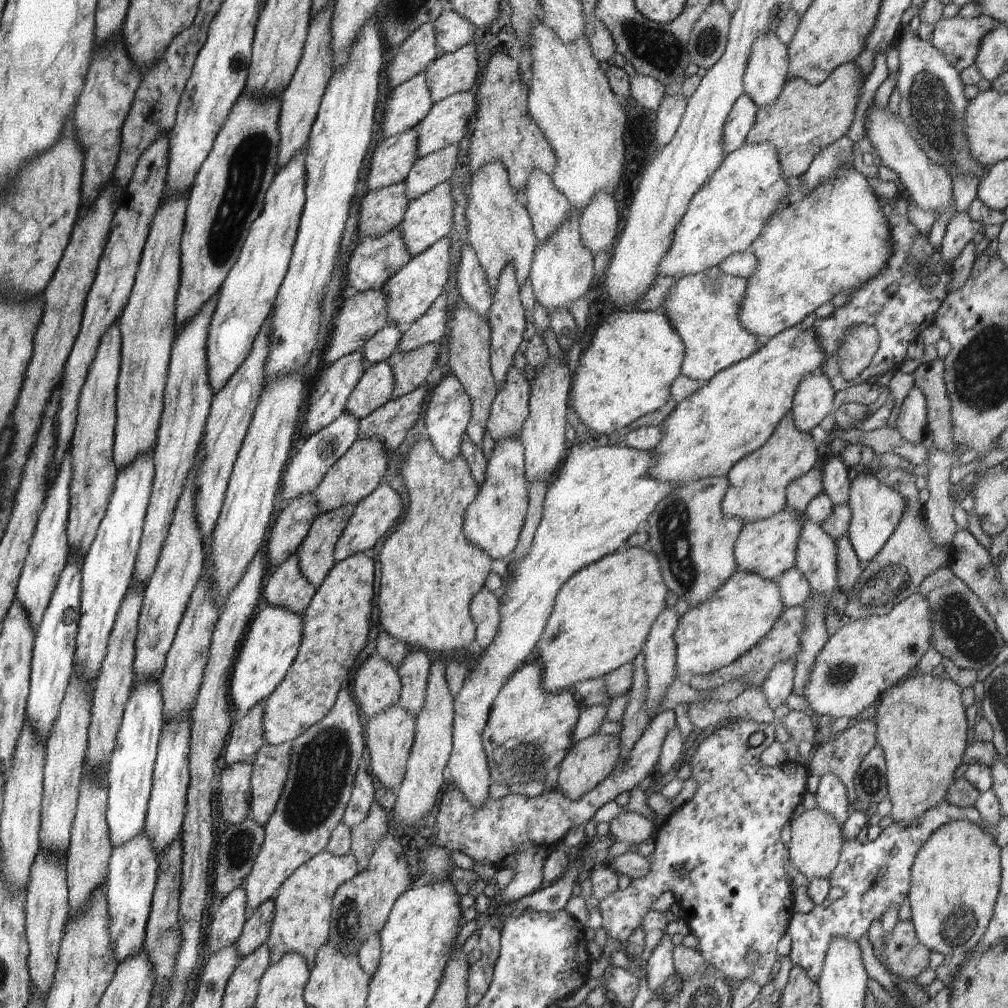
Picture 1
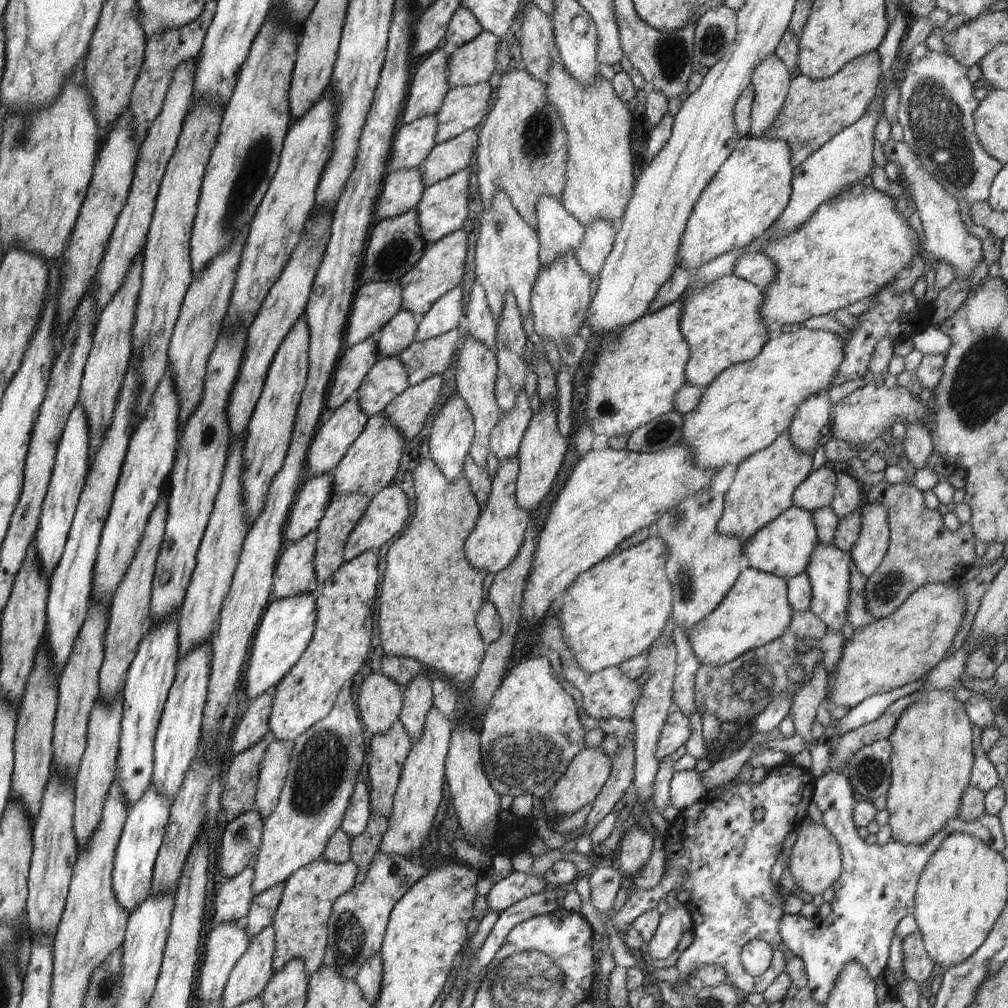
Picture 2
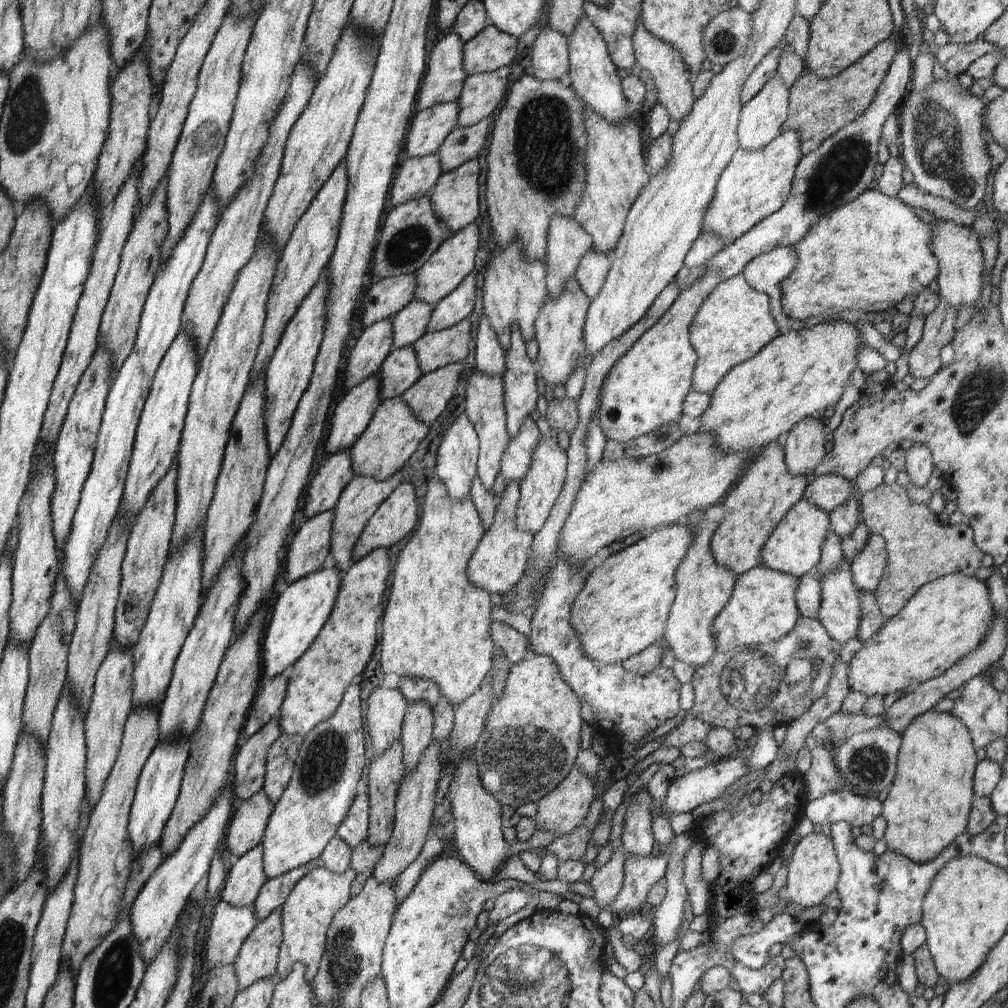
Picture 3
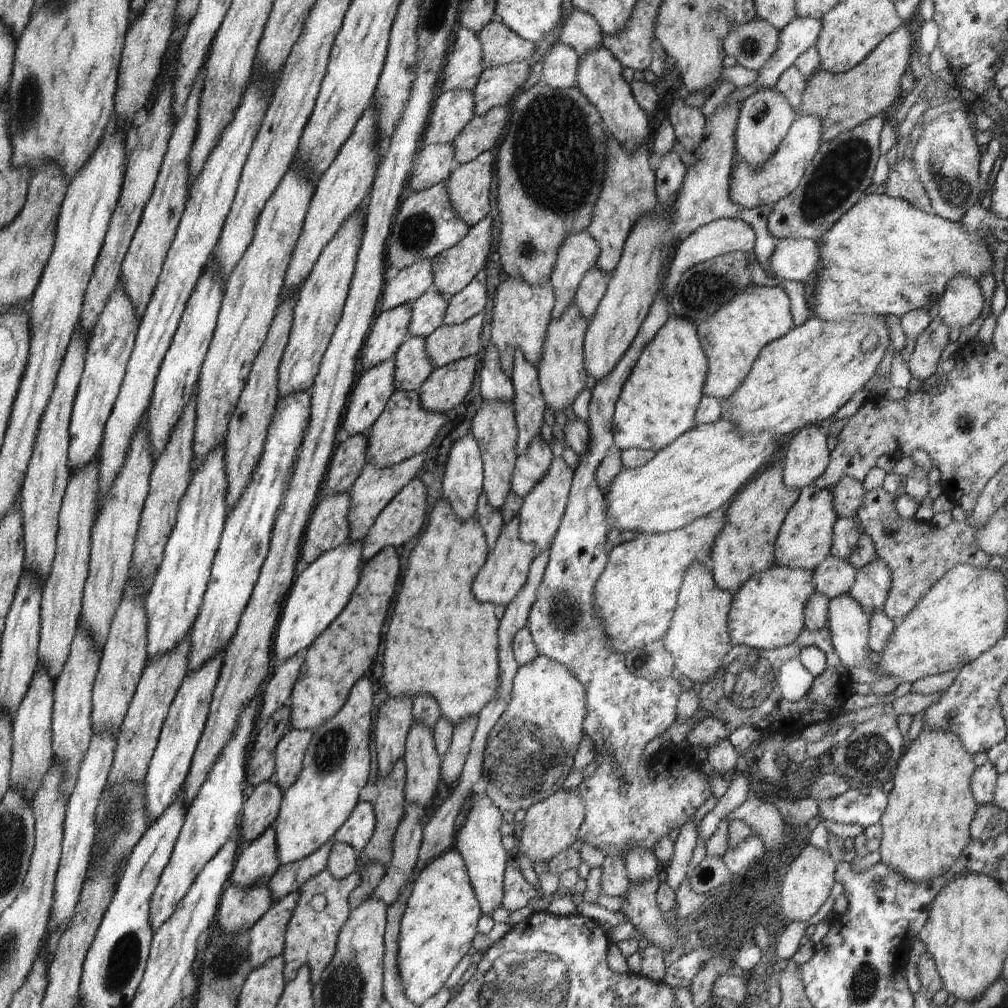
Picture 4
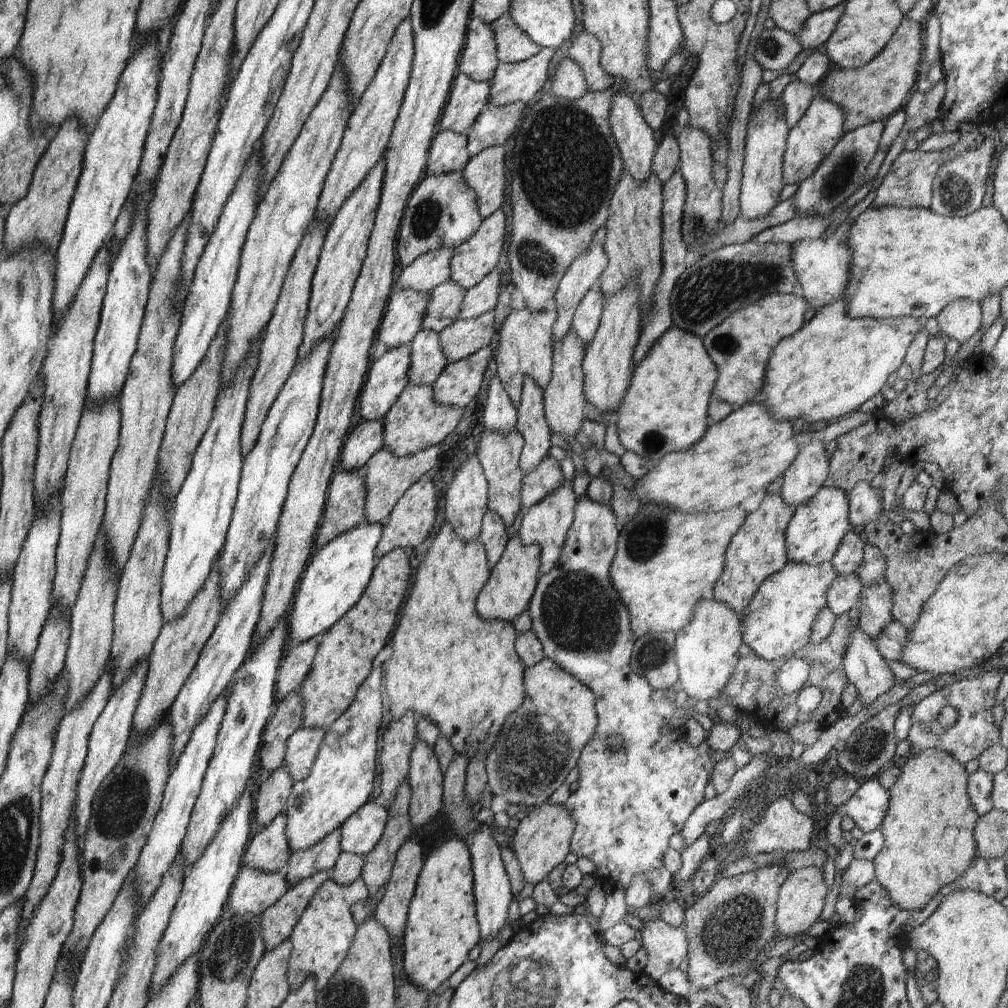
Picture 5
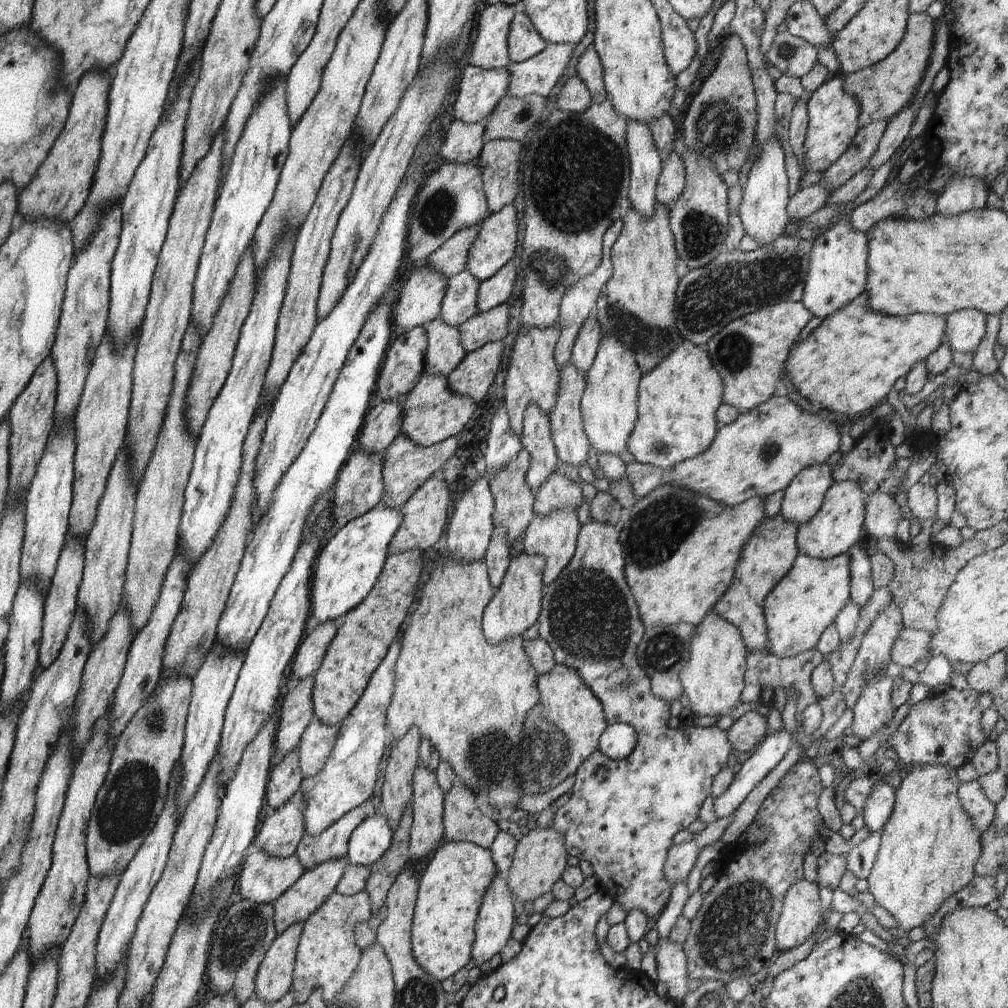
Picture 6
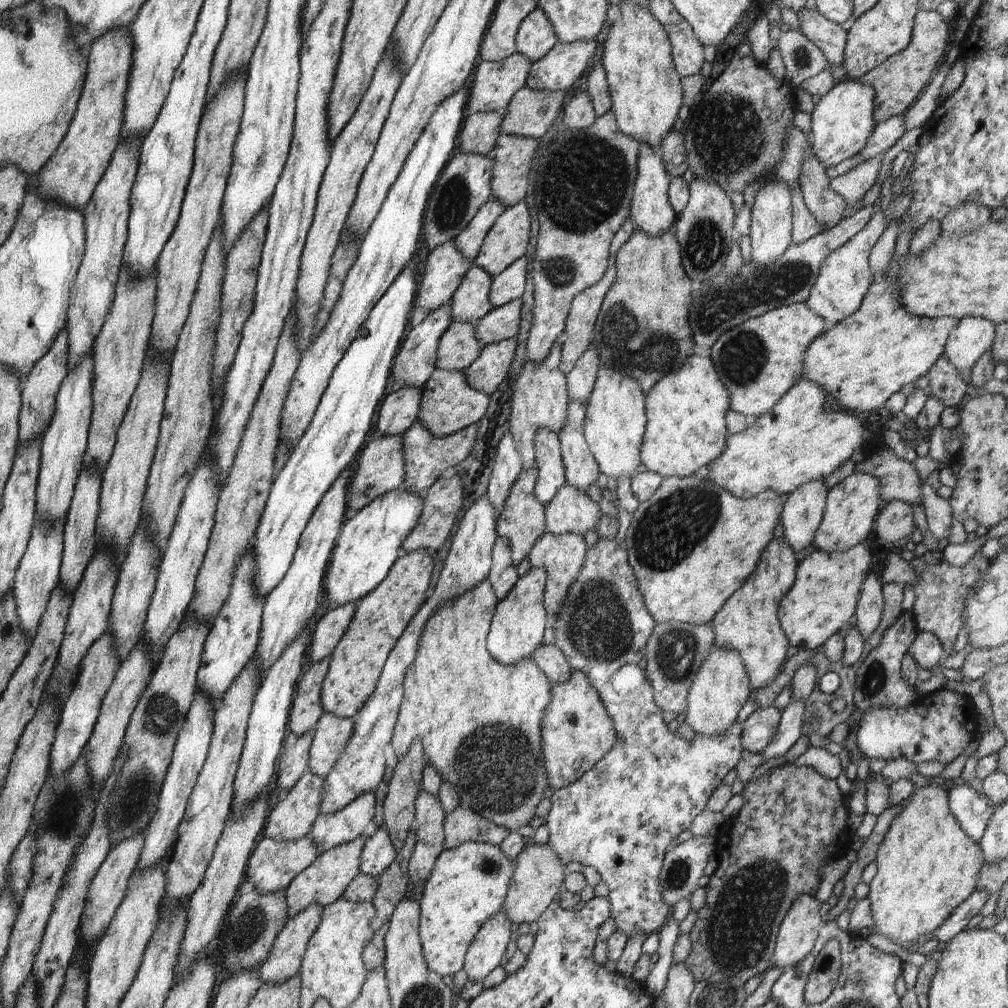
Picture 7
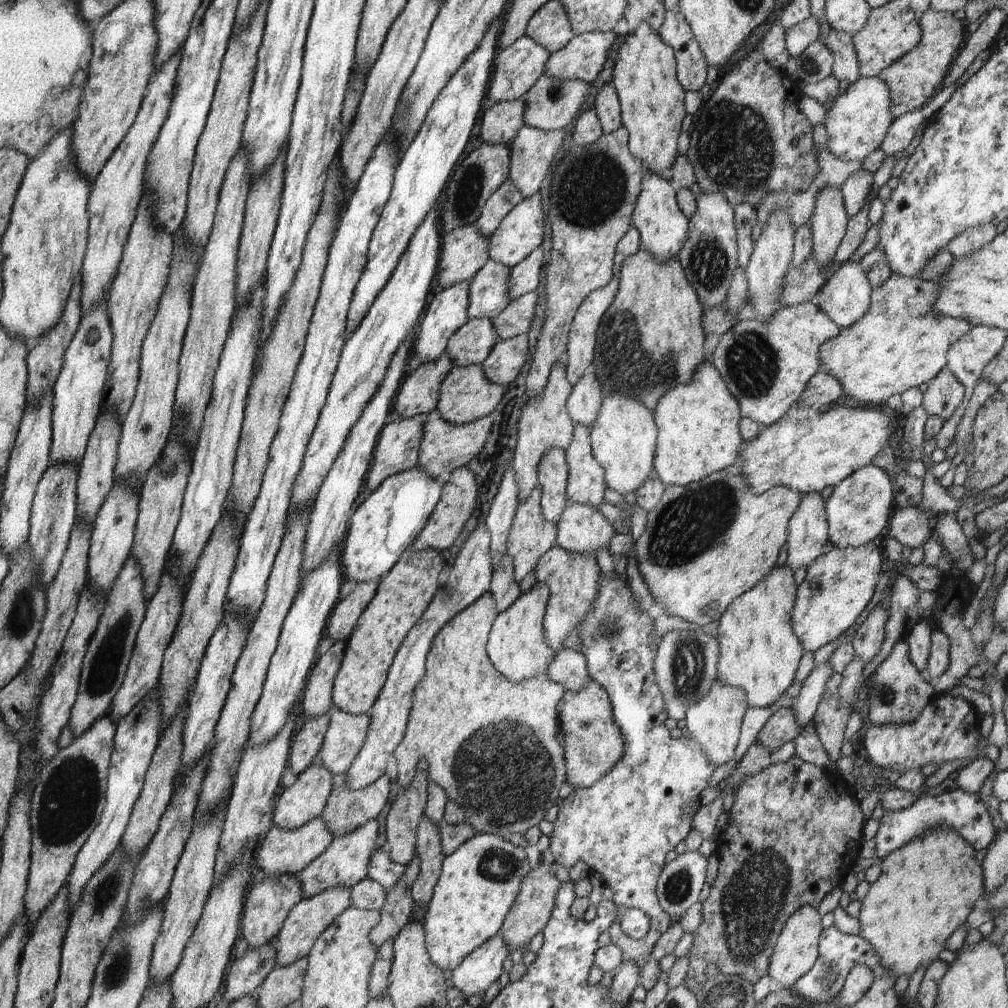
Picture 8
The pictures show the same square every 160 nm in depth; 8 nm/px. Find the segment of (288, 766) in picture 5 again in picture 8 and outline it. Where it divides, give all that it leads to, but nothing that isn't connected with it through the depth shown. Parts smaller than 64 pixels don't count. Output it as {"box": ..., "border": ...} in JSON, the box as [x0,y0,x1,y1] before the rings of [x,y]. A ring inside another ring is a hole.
{"box":[316,705,369,775],"border":[[[331,705],[328,730],[316,756],[333,775],[346,773],[367,735],[369,714],[351,715]]]}

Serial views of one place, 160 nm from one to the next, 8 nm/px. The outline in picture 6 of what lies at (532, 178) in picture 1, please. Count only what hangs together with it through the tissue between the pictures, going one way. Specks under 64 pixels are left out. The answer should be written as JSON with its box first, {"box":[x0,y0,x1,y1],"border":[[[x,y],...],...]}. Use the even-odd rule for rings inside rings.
{"box":[554,217,624,370],"border":[[[621,217],[619,220],[616,220],[616,222],[613,223],[610,228],[608,228],[608,231],[606,234],[604,234],[604,240],[602,242],[602,251],[604,254],[602,254],[600,266],[598,266],[598,268],[596,268],[592,274],[588,274],[584,280],[580,280],[580,282],[578,282],[578,284],[574,284],[572,288],[568,288],[568,292],[564,294],[564,298],[562,298],[560,312],[558,314],[558,318],[556,318],[556,328],[559,330],[560,338],[558,338],[554,352],[554,361],[556,362],[559,370],[562,370],[562,368],[564,368],[564,366],[571,361],[571,354],[574,342],[576,342],[576,338],[578,336],[578,332],[580,332],[582,324],[586,322],[589,316],[593,314],[597,308],[598,296],[600,296],[600,292],[602,291],[602,288],[604,288],[604,284],[607,284],[608,280],[612,278],[612,246],[614,246],[616,240],[618,240],[618,236],[620,236],[622,226],[624,226],[623,217]]]}

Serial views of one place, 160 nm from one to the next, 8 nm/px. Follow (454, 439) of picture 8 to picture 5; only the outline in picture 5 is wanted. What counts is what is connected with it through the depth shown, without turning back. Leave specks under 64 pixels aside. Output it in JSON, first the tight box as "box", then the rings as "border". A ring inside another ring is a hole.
{"box":[363,446,441,523],"border":[[[431,446],[423,451],[407,457],[394,456],[388,449],[380,449],[372,455],[365,464],[363,473],[365,480],[365,520],[368,523],[381,523],[393,511],[394,505],[400,497],[417,480],[424,478],[424,474],[436,466],[441,446]]]}

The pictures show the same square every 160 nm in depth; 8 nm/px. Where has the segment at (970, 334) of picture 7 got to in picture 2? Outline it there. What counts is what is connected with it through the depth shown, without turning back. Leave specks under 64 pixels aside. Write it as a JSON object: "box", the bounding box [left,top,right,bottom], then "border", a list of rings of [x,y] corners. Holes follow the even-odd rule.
{"box":[883,137,983,279],"border":[[[892,137],[883,144],[884,156],[888,163],[899,168],[901,180],[906,180],[912,189],[914,208],[919,212],[925,238],[922,240],[922,251],[928,253],[938,261],[944,261],[953,266],[956,277],[968,279],[969,275],[983,260],[982,241],[972,236],[964,222],[960,219],[958,200],[944,190],[944,187],[921,167],[913,150],[903,140],[894,140]]]}

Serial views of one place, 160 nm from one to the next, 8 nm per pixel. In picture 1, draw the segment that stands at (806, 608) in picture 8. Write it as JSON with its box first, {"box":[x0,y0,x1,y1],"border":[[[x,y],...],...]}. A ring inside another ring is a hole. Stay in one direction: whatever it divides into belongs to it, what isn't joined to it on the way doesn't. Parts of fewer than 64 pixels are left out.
{"box":[673,571,786,676],"border":[[[734,571],[732,576],[718,590],[712,592],[709,599],[692,605],[679,619],[673,634],[676,643],[675,671],[676,676],[704,676],[720,670],[734,662],[739,656],[747,653],[758,640],[772,628],[780,613],[786,609],[775,581],[764,580],[761,576],[746,571]]]}

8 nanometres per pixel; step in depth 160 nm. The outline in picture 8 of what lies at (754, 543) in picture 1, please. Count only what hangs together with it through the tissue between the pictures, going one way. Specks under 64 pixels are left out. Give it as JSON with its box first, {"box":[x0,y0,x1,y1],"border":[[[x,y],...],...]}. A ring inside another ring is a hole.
{"box":[825,464,894,549],"border":[[[872,464],[859,468],[839,482],[825,502],[829,540],[839,549],[868,544],[887,526],[894,509],[893,482],[888,473]]]}

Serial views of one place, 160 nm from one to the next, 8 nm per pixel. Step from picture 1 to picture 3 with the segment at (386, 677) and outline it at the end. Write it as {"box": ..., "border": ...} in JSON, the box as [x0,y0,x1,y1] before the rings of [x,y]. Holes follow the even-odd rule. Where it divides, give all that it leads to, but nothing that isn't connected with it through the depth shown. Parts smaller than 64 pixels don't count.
{"box":[365,683,409,755],"border":[[[391,683],[376,687],[366,702],[365,725],[377,755],[400,740],[402,723],[409,702]]]}

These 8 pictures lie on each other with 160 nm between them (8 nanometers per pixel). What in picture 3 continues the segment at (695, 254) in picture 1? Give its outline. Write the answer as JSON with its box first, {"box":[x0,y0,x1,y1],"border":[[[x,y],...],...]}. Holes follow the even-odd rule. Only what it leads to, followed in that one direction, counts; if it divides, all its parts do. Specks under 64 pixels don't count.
{"box":[701,130,802,243],"border":[[[787,130],[764,148],[749,151],[739,146],[720,173],[713,199],[703,216],[701,232],[731,243],[767,216],[778,212],[790,196],[795,170],[802,157],[800,141],[797,132]]]}

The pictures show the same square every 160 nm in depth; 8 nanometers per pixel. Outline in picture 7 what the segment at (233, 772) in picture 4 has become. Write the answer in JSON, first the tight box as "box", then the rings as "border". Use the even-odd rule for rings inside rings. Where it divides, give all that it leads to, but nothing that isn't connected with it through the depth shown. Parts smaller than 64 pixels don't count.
{"box":[255,465,353,679],"border":[[[353,465],[348,466],[338,476],[338,480],[332,484],[332,487],[328,488],[328,492],[322,496],[320,504],[316,506],[314,514],[298,540],[298,549],[288,572],[264,601],[260,640],[258,640],[255,651],[260,668],[262,668],[262,672],[260,672],[262,679],[266,676],[266,670],[272,666],[272,662],[280,658],[284,648],[288,648],[288,644],[300,634],[300,630],[309,624],[310,618],[313,618],[320,600],[324,597],[325,573],[330,564],[332,548],[334,548],[345,522],[344,516],[348,508],[346,498],[352,469]]]}

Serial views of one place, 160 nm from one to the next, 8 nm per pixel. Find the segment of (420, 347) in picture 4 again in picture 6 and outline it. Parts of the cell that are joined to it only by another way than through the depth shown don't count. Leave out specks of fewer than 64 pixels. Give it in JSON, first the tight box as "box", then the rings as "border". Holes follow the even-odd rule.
{"box":[423,317,467,377],"border":[[[436,317],[425,326],[427,347],[423,372],[447,377],[467,353],[461,344],[460,331]]]}

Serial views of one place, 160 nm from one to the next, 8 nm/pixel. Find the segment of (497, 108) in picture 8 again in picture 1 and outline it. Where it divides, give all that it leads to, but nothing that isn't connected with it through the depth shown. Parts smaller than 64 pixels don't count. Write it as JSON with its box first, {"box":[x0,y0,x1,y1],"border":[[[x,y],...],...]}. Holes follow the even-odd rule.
{"box":[357,183,408,238],"border":[[[398,183],[389,187],[370,191],[360,201],[357,230],[359,238],[380,238],[401,222],[408,203],[406,185]]]}

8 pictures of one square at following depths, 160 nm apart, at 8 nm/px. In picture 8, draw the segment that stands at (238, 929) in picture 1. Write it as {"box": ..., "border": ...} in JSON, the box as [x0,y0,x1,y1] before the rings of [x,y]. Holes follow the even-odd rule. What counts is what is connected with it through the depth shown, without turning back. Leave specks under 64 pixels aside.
{"box":[272,760,333,831],"border":[[[317,760],[304,772],[301,772],[296,777],[294,784],[286,787],[278,798],[272,816],[274,826],[287,831],[293,831],[297,828],[302,828],[313,818],[320,817],[328,797],[332,794],[332,776],[333,774]]]}

